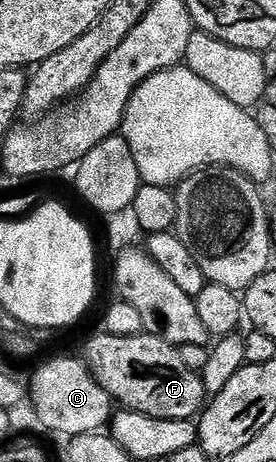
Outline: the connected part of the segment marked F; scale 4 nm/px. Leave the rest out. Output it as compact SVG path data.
M106 330L100 333L86 342L83 358L94 378L126 411L163 421L190 420L204 411L209 400L205 384L200 373L184 365L174 345L146 332L125 336Z

